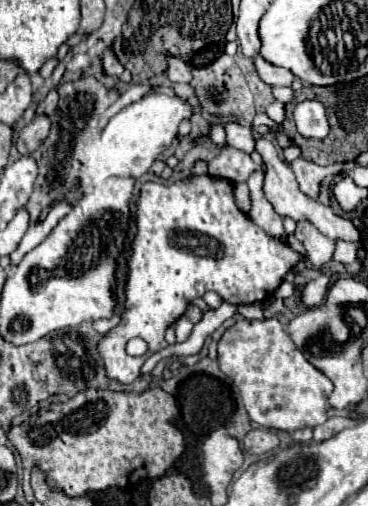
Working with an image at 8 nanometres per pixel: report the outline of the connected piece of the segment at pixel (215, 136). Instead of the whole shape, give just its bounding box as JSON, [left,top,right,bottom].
[208,123,226,147]

